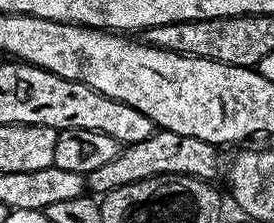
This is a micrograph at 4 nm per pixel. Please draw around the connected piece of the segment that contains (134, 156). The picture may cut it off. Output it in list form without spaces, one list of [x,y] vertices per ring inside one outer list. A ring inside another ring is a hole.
[[[157,129],[145,141],[122,146],[120,153],[112,161],[107,161],[107,165],[95,169],[87,176],[87,187],[94,196],[100,197],[111,189],[119,189],[119,185],[131,185],[135,181],[143,181],[156,175],[186,175],[213,181],[217,175],[217,151],[214,144],[199,137],[187,137],[183,133]]]

